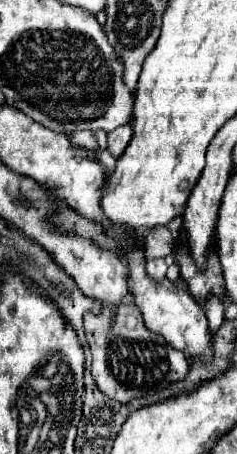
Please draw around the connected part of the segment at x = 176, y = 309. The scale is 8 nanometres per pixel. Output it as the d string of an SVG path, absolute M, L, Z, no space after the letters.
M130 250L128 254L128 268L130 268L130 286L132 294L136 298L136 306L140 308L146 328L150 328L156 334L162 334L170 346L184 352L190 362L212 362L214 350L212 350L212 332L208 328L208 318L204 314L202 304L190 296L188 284L154 284L144 270L144 250Z

